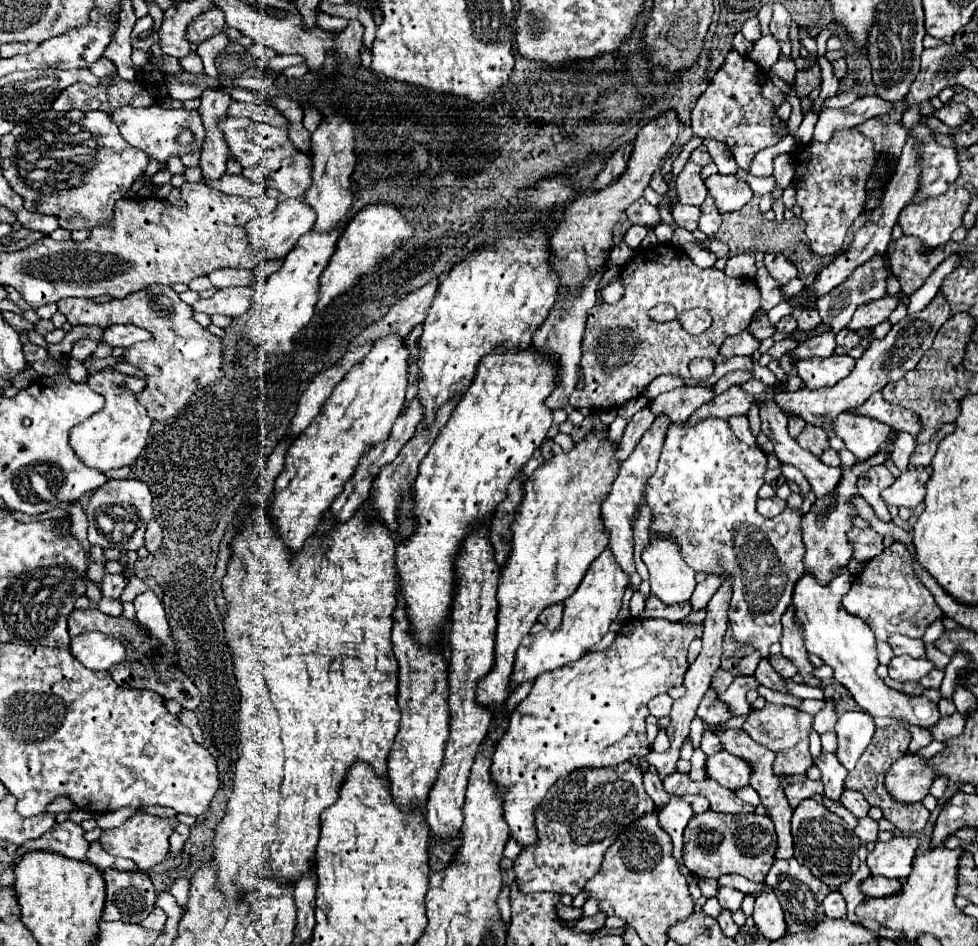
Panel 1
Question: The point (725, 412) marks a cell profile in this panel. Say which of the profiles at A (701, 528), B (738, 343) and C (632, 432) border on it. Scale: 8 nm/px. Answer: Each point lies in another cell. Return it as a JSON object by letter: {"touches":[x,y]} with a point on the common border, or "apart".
{"A":{"touches":[705,418]},"B":"apart","C":"apart"}

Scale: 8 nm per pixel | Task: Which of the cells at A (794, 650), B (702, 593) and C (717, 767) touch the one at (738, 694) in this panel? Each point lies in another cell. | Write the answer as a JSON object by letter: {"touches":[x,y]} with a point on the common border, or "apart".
{"A":"apart","B":"apart","C":"apart"}

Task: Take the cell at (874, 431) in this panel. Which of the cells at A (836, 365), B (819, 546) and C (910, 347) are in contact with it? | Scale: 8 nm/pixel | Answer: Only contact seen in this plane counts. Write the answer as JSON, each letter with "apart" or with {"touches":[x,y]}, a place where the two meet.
{"A":"apart","B":{"touches":[873,455]},"C":{"touches":[835,420]}}

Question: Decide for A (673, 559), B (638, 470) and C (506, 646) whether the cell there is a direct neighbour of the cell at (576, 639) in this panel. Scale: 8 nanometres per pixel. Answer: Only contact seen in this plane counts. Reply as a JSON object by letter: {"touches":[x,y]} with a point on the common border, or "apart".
{"A":"apart","B":{"touches":[619,565]},"C":{"touches":[584,575]}}

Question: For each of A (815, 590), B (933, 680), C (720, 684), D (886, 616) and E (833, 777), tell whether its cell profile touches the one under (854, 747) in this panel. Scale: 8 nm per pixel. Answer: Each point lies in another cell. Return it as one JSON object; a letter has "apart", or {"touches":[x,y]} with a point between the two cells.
{"A":{"touches":[867,712]},"B":"apart","C":"apart","D":"apart","E":{"touches":[841,763]}}

